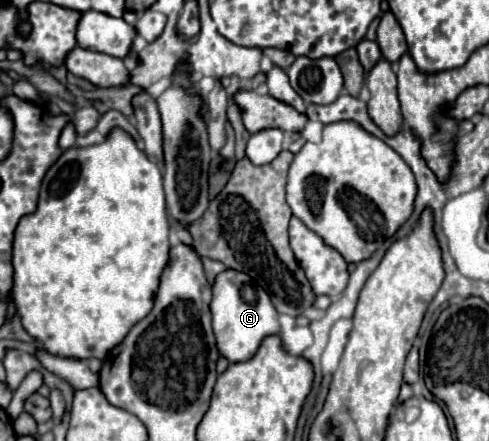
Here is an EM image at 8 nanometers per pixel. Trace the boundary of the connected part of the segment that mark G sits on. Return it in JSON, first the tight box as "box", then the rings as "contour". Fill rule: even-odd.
{"box":[210,270,280,364],"contour":[[[224,270],[222,274],[216,276],[212,294],[214,294],[212,304],[210,304],[212,328],[214,328],[218,350],[228,362],[236,364],[236,362],[250,360],[258,352],[264,338],[280,334],[278,312],[276,312],[276,308],[272,308],[270,296],[262,288],[252,286],[250,278],[246,274]],[[246,286],[252,288],[254,296],[246,294]]]}

